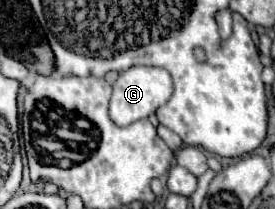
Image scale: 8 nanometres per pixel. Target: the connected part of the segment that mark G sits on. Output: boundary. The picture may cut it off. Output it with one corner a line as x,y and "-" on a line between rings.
131,67
127,71
123,71
119,75
119,79
113,83
113,95
111,95
111,103
109,103
109,117
115,125
119,127
127,127
139,119
149,117
151,113
155,113
161,105
167,103
167,99
171,97
173,91
173,81
171,75
159,67

